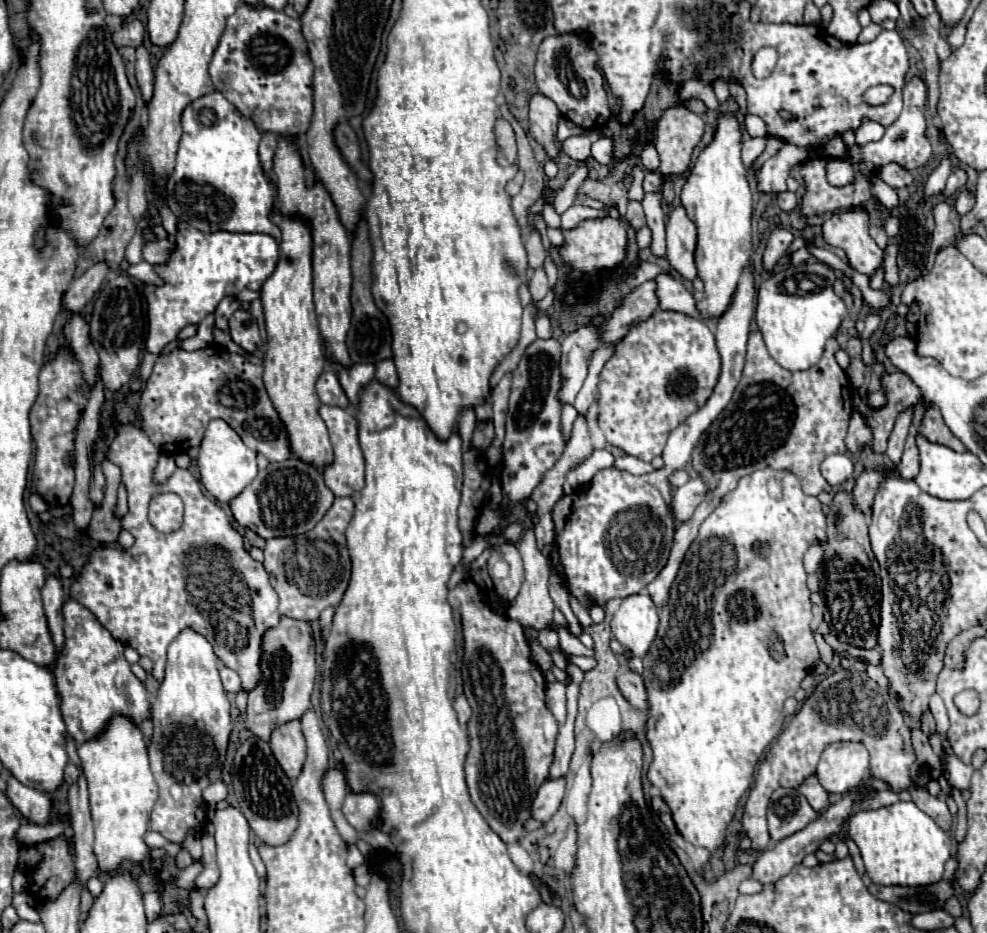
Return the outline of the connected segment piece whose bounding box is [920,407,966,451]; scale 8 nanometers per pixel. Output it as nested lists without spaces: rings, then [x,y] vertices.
[[[930,407],[930,409],[924,411],[924,419],[922,419],[922,425],[920,425],[920,433],[922,433],[928,441],[946,445],[946,447],[950,447],[950,449],[954,449],[954,451],[964,451],[964,449],[966,449],[966,447],[962,445],[962,441],[956,439],[956,437],[952,435],[952,431],[946,427],[946,423],[944,423],[944,419],[942,419],[942,415],[940,415],[938,409],[932,409],[932,407]]]

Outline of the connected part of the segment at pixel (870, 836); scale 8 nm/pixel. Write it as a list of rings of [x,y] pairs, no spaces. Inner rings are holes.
[[[898,801],[888,807],[864,811],[858,809],[850,817],[850,837],[858,845],[866,873],[878,885],[922,887],[938,883],[944,875],[944,865],[952,855],[952,841],[934,819],[922,813],[912,801]]]

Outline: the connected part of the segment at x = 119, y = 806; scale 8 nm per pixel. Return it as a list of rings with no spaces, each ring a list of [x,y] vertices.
[[[114,717],[104,733],[78,747],[78,755],[90,789],[94,857],[98,867],[104,873],[116,873],[126,869],[124,863],[140,865],[148,857],[144,833],[158,797],[140,727],[136,727],[128,717]]]

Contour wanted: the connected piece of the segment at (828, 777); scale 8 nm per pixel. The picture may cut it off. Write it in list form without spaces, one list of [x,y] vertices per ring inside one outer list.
[[[832,743],[824,749],[818,771],[828,793],[848,793],[868,775],[868,751],[860,743]]]

